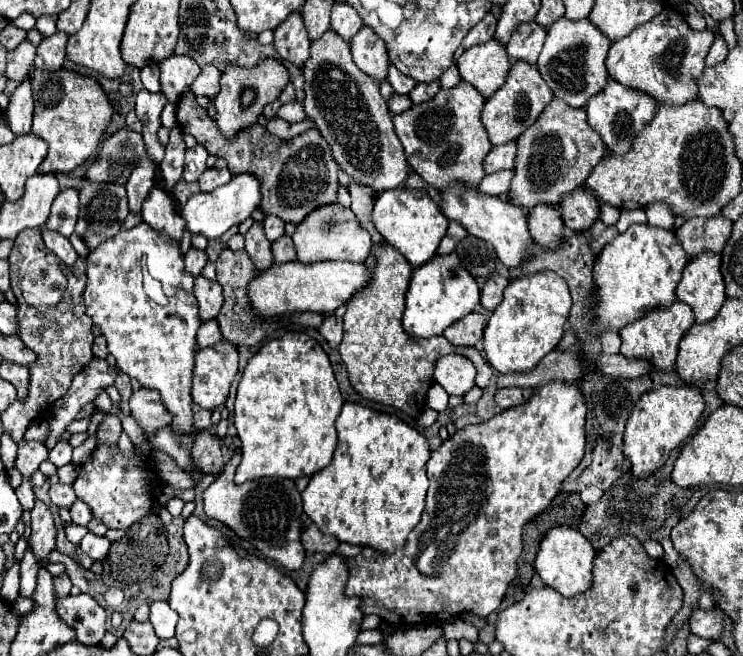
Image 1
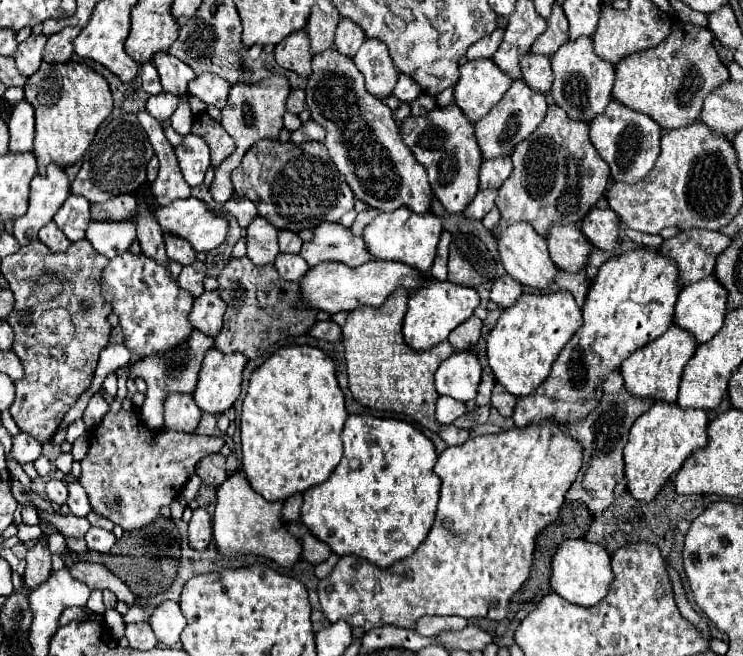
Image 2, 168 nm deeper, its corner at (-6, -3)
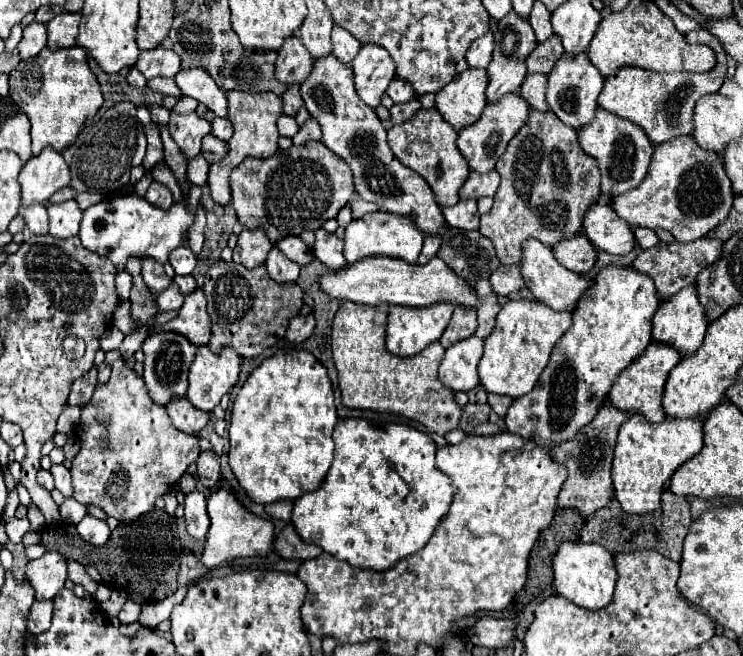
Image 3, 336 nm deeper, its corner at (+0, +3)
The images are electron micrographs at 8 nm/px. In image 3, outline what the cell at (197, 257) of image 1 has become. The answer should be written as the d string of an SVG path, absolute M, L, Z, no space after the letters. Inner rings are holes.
M171 281L169 289L165 289L157 295L157 307L159 307L159 311L179 311L183 305L183 299L185 297L179 291L179 285L175 281Z

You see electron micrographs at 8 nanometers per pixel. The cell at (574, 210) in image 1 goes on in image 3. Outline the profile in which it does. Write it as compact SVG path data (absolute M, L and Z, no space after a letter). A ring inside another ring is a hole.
M591 205L583 219L583 233L597 249L613 255L625 255L635 245L631 227L613 211L611 205Z

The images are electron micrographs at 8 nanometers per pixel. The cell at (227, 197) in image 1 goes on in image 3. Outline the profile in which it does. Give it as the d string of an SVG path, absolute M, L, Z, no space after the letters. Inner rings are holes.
M195 187L193 197L173 203L169 209L157 209L157 205L149 205L149 201L139 195L105 199L83 211L79 237L87 249L95 251L101 257L107 257L109 261L113 261L113 265L121 269L125 267L129 255L149 255L165 263L167 255L189 239L189 229L197 219L197 203L199 197L195 197Z

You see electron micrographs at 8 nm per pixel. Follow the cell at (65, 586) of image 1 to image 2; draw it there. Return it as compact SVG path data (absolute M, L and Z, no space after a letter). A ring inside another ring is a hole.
M77 563L75 567L71 567L71 575L77 577L81 583L89 585L91 591L95 589L109 589L115 593L115 597L127 605L135 603L135 595L129 591L129 587L115 577L109 569L105 569L103 565L93 565L93 563Z

